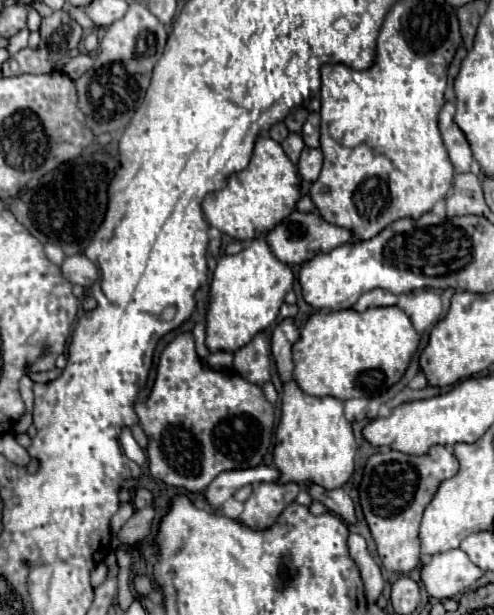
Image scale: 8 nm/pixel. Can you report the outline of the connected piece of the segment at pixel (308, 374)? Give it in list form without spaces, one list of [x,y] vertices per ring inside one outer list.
[[[398,306],[370,308],[364,312],[356,312],[352,308],[339,311],[320,309],[304,322],[300,328],[300,338],[292,346],[294,380],[306,394],[312,396],[332,396],[342,402],[350,398],[376,398],[404,376],[418,342],[420,334]]]

